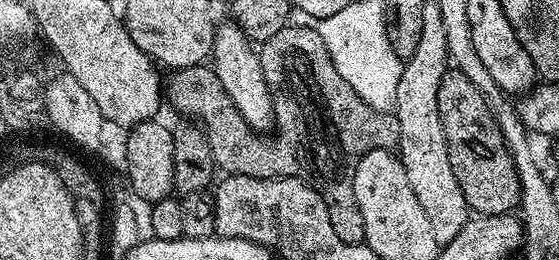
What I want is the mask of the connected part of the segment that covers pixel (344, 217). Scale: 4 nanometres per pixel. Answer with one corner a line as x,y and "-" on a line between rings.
288,25
277,32
269,41
262,43
259,50
261,72
265,72
265,80
271,89
271,100
275,110
273,135
267,138
262,133
250,130
241,120
241,112
229,100
225,88
221,88
221,80
217,80
215,71
210,65
176,69
172,78
165,82
165,98
177,113
194,120
202,126
207,136
209,148
213,148
213,160
220,171
241,176
257,176
258,178
302,178
311,183
311,187
325,200
325,208
329,212
329,224
333,224
333,232
346,242
363,242
363,217
353,192
353,176
355,165
374,150
394,151
399,144
399,125
394,113
385,110
374,110
345,80
341,80
341,72
331,62
329,52
311,26

